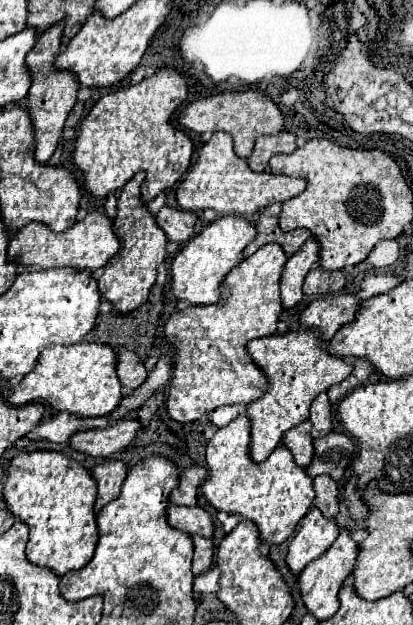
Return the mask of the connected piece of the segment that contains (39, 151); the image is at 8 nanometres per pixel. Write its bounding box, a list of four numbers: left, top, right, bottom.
[26,26,80,162]

